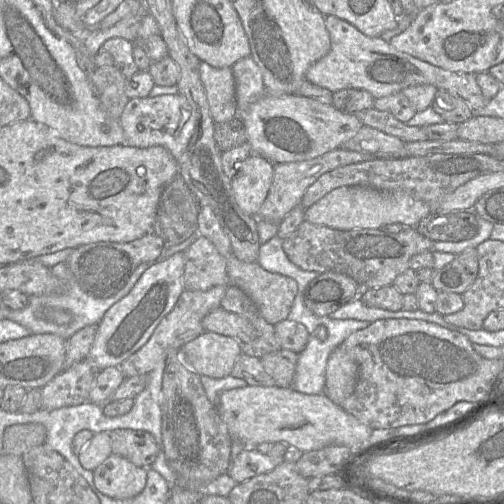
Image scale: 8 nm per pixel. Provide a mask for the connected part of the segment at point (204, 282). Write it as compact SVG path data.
M199 236L184 253L184 290L205 291L214 286L230 285L230 279L226 271L226 261L207 238Z

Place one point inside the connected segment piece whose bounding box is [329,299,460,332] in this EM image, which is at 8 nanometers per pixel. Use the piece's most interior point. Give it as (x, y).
(356, 310)

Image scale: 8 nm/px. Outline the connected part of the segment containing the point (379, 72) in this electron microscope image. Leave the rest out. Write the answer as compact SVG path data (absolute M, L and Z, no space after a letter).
M325 16L325 27L330 38L329 52L312 64L306 72L307 81L336 92L346 88L368 91L375 99L388 96L413 85L430 84L462 98L473 110L487 105L487 99L476 82L474 73L450 71L392 47L381 37L369 37L349 22L336 16Z

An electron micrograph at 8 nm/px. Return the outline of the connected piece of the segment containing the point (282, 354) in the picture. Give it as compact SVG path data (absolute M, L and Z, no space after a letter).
M280 349L260 358L265 371L275 380L276 386L291 387L298 353Z

